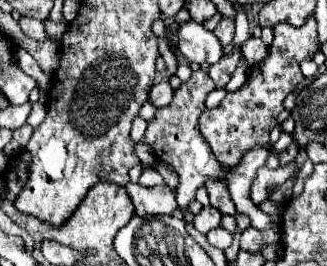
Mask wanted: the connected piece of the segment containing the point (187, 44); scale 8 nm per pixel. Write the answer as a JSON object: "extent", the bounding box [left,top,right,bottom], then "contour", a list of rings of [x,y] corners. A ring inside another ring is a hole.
{"extent":[175,21,225,63],"contour":[[[187,21],[179,25],[179,31],[175,33],[175,43],[179,53],[189,63],[217,63],[225,53],[221,41],[217,41],[213,31],[207,31],[203,25],[195,21]]]}

